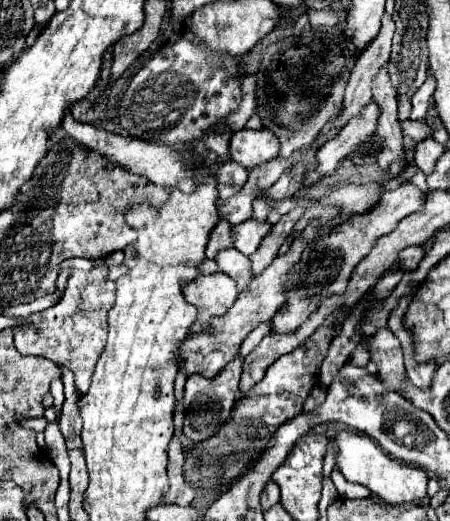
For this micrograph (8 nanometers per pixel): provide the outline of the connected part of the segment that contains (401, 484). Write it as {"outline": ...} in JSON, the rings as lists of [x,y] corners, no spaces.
{"outline":[[[341,432],[335,436],[335,444],[339,446],[337,466],[341,468],[343,476],[349,482],[367,486],[373,494],[383,498],[387,504],[405,504],[405,502],[423,500],[427,496],[427,482],[429,482],[427,472],[421,468],[397,462],[387,452],[383,452],[383,448],[377,446],[371,438],[357,434],[357,432],[353,432],[353,434]]]}

